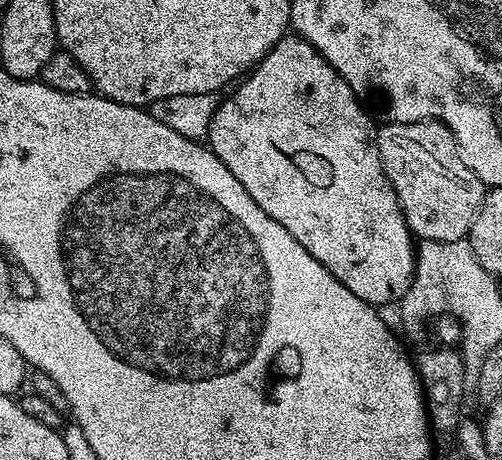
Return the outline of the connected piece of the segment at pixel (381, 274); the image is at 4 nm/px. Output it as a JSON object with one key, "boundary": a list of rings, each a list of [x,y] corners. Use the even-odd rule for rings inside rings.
{"boundary":[[[297,35],[281,37],[271,47],[267,57],[250,70],[248,76],[238,87],[234,97],[218,102],[218,109],[210,124],[208,148],[218,156],[220,163],[224,163],[224,167],[228,167],[228,171],[232,171],[232,175],[236,175],[236,179],[240,179],[240,187],[244,187],[244,191],[248,191],[248,195],[252,195],[252,199],[256,199],[256,203],[260,203],[260,207],[264,207],[264,211],[268,215],[272,215],[272,219],[276,219],[276,223],[285,227],[288,235],[292,235],[292,239],[296,239],[300,243],[300,247],[304,247],[304,251],[308,251],[308,255],[312,255],[312,259],[324,263],[324,267],[328,267],[328,271],[332,271],[332,275],[336,275],[336,279],[340,279],[340,283],[344,283],[344,287],[348,287],[348,291],[352,291],[352,295],[356,295],[360,300],[367,301],[375,307],[390,305],[393,301],[394,304],[401,302],[402,296],[406,294],[414,278],[416,241],[410,228],[406,225],[402,208],[396,199],[396,191],[380,163],[376,125],[370,122],[369,115],[371,116],[371,114],[354,94],[352,87],[348,87],[348,83],[344,83],[342,76],[322,58],[320,51],[316,51],[316,47],[312,47],[312,43],[308,43]]]}

